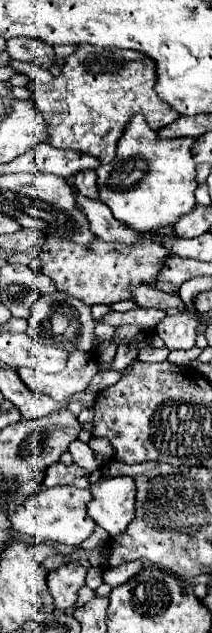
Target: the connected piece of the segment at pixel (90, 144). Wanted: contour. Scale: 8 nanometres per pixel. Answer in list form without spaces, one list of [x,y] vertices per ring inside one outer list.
[[[81,45],[67,57],[61,73],[53,77],[51,83],[29,81],[27,89],[33,95],[35,109],[43,115],[49,135],[47,143],[89,153],[101,163],[111,163],[117,141],[135,113],[145,115],[145,121],[153,131],[159,131],[179,117],[175,109],[157,97],[153,85],[155,65],[143,53]]]

